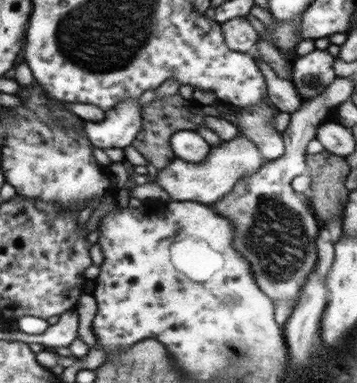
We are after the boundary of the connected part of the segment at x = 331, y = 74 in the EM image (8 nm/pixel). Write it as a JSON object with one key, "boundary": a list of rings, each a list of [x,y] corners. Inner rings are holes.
{"boundary":[[[314,48],[304,56],[293,60],[292,83],[303,99],[321,95],[335,81],[334,63],[337,59],[328,49]]]}

